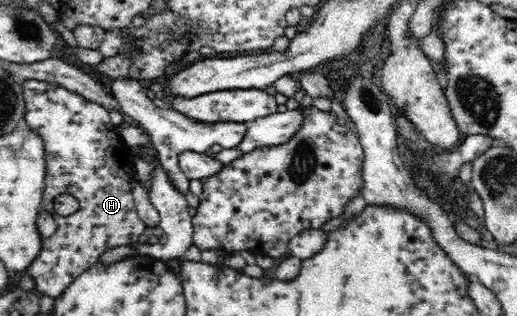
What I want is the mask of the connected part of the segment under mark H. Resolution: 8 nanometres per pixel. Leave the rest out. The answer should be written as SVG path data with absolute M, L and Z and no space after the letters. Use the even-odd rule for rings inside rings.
M35 79L22 81L25 100L24 124L41 136L45 148L46 172L42 209L49 212L57 222L57 231L48 238L42 238L39 255L24 270L25 281L38 295L57 299L70 283L81 273L99 262L108 249L119 245L135 245L146 223L139 217L134 204L133 187L135 178L134 153L124 142L119 130L111 122L110 112L89 100L45 81ZM69 194L79 200L78 210L69 216L61 216L53 209L54 199Z

